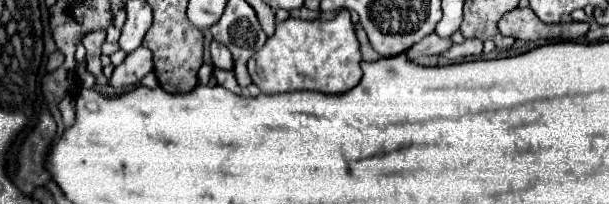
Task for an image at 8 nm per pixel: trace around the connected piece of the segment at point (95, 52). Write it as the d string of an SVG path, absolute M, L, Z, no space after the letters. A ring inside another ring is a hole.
M95 31L95 33L89 33L83 37L83 45L87 49L87 71L91 75L95 75L99 89L107 87L107 79L105 79L103 67L101 67L101 45L103 45L103 41L105 41L103 31Z

